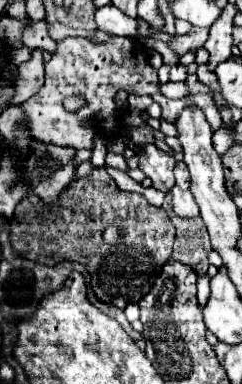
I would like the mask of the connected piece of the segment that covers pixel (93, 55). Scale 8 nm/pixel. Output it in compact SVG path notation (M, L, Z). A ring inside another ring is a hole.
M114 36L103 44L94 44L83 37L68 37L57 41L57 49L51 61L45 63L45 85L31 99L21 103L31 135L45 143L71 145L75 149L93 149L93 137L97 133L113 133L115 125L121 123L113 103L117 89L125 89L127 93L135 95L151 95L153 101L161 105L161 117L171 123L179 117L179 111L183 107L193 103L197 107L203 107L203 113L211 123L213 131L221 127L223 121L211 93L189 95L185 101L173 101L163 97L157 87L157 71L147 61L135 61L139 53L141 51L133 51L131 39L121 36ZM67 97L83 97L87 105L81 107L77 115L69 115L63 107L63 101ZM85 123L89 123L89 127L83 127Z

